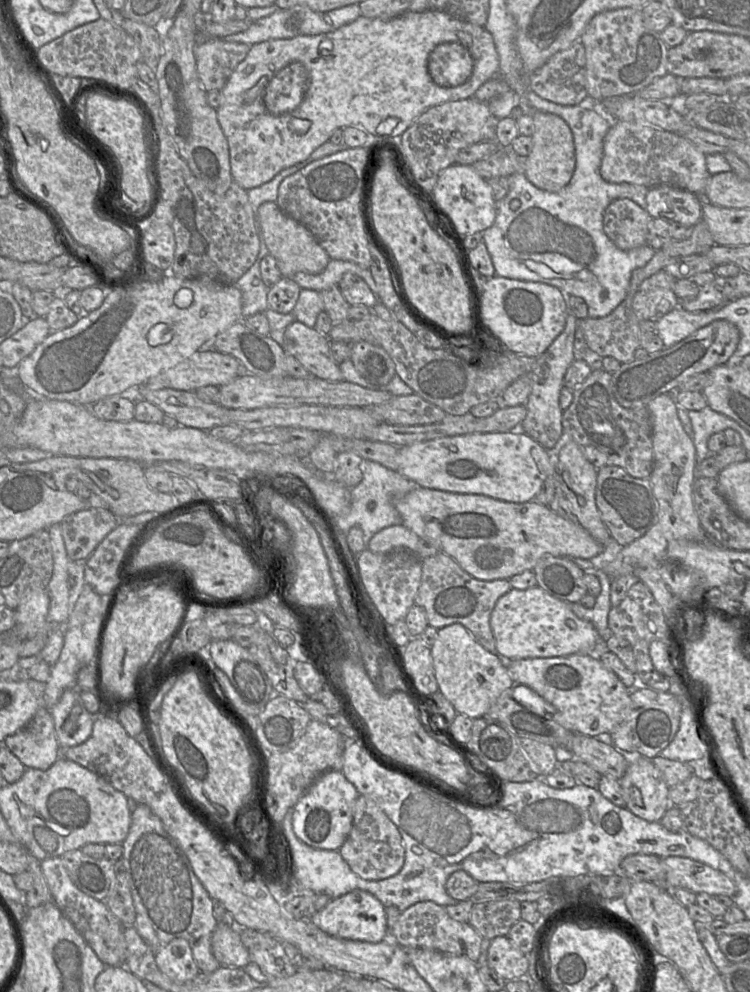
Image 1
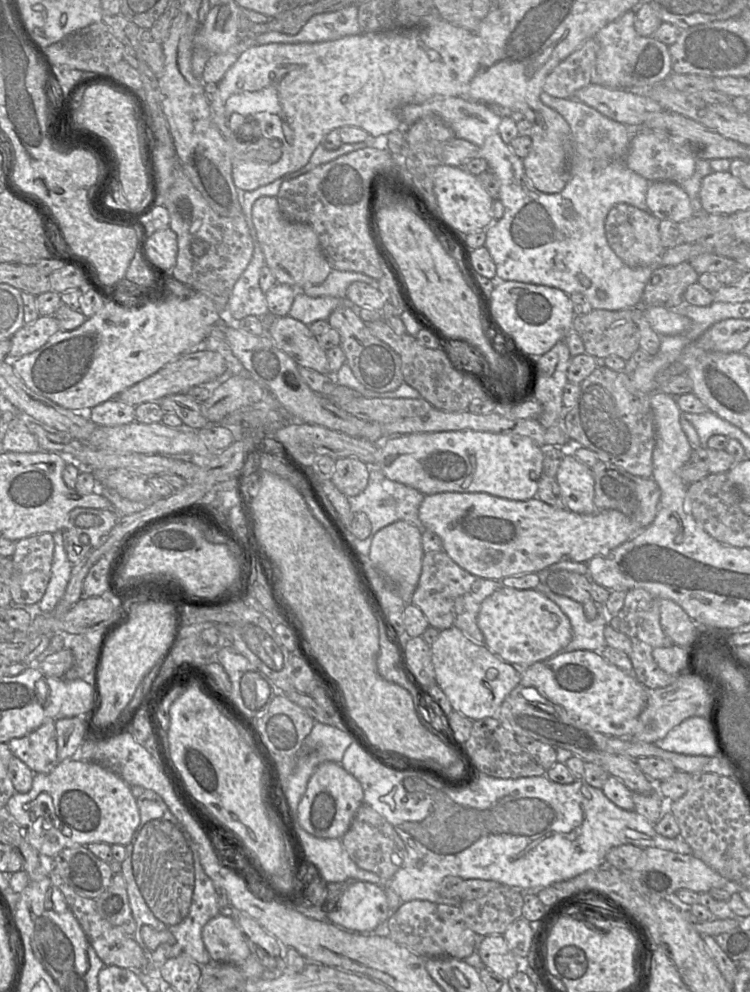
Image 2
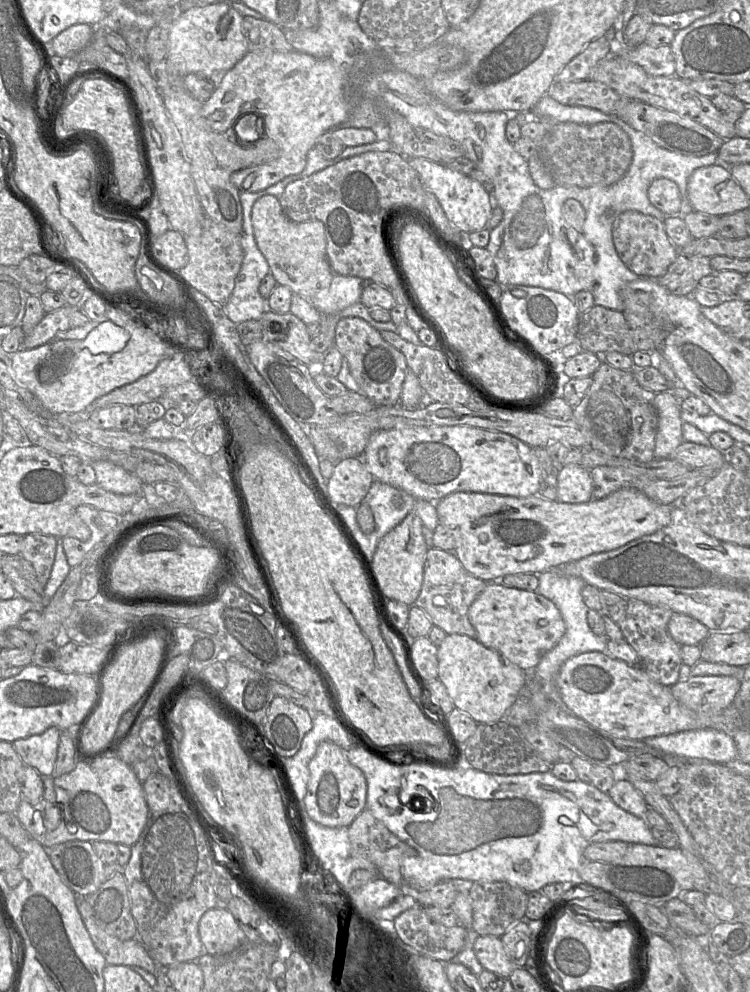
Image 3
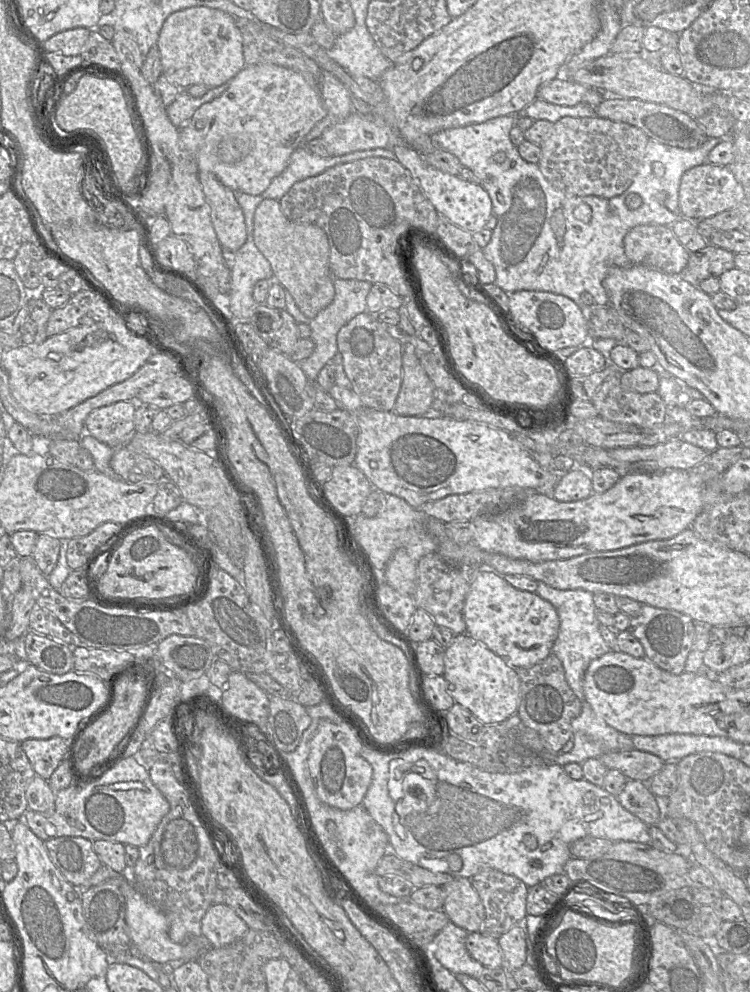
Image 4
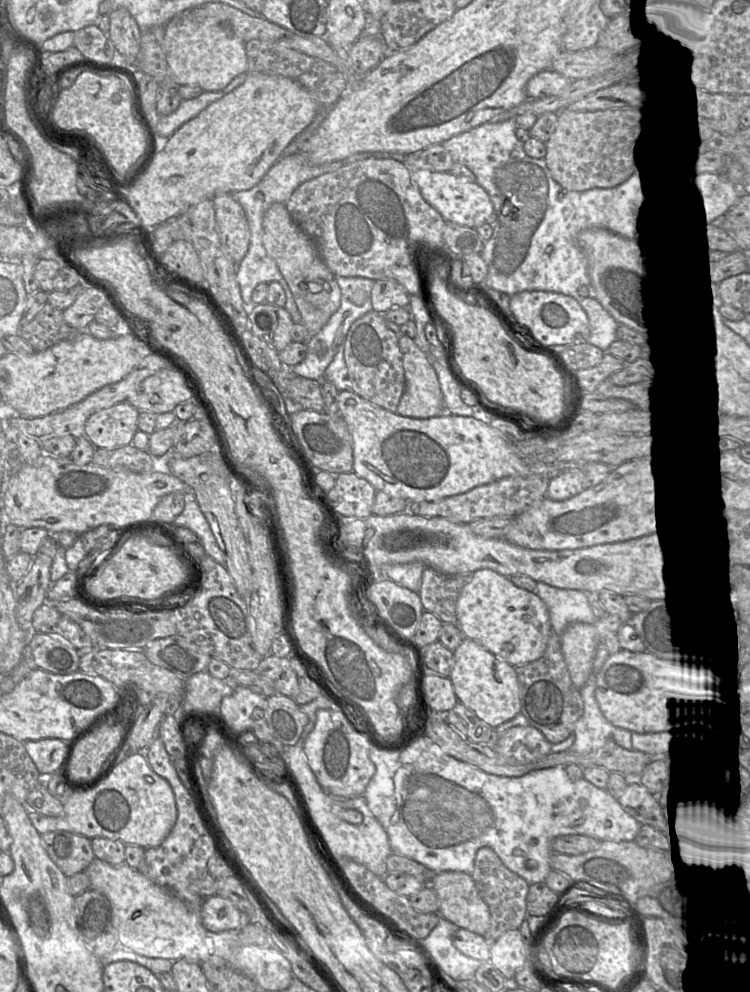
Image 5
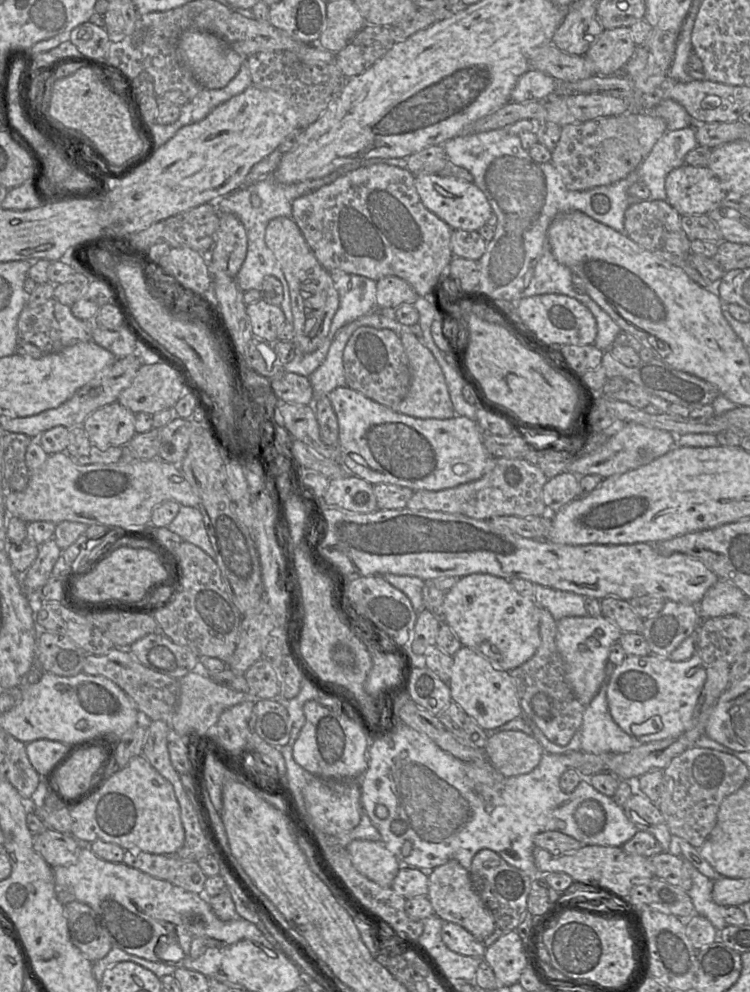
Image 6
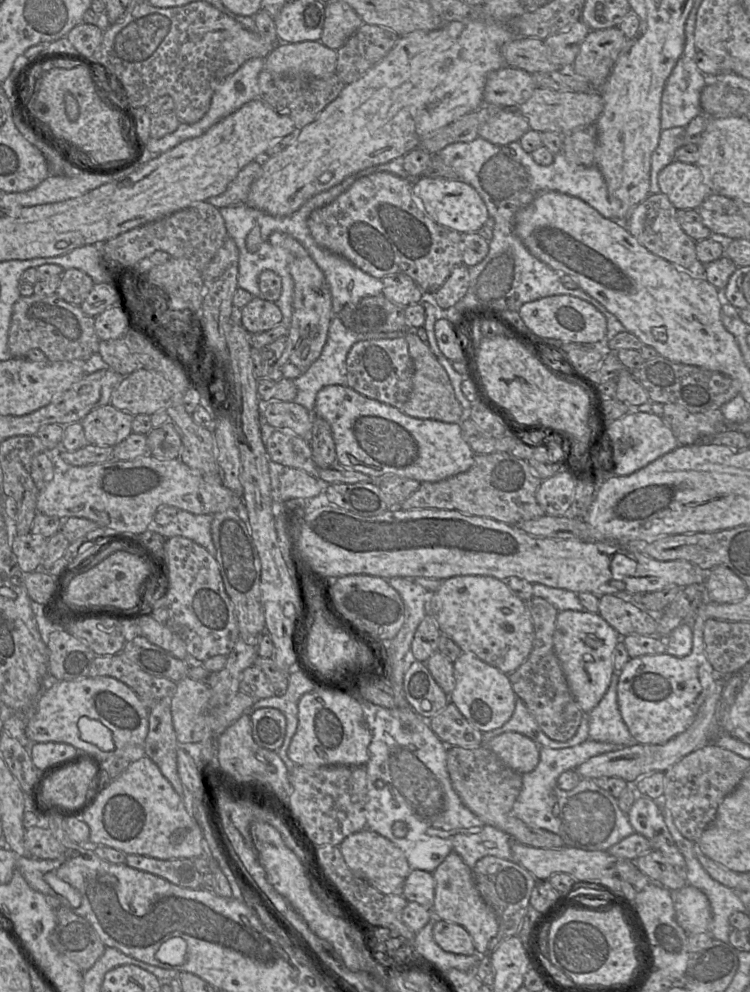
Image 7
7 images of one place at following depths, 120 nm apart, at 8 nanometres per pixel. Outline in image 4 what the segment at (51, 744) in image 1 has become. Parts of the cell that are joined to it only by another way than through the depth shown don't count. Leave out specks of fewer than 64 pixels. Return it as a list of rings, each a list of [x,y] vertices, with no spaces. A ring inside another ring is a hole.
[[[59,736],[27,739],[20,745],[36,775],[45,780],[50,778],[67,752],[67,740]]]

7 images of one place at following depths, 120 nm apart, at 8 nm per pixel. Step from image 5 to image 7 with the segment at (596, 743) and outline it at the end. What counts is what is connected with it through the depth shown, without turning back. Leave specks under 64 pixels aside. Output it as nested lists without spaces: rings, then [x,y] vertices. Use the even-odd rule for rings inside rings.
[[[613,672],[610,686],[599,704],[588,714],[589,739],[619,746],[638,744],[624,723],[617,700],[620,672]]]

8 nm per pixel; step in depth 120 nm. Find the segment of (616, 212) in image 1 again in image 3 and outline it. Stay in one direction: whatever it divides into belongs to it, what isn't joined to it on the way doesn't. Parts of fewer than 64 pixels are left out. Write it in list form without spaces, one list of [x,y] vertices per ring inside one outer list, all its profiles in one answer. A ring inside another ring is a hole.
[[[628,210],[613,223],[613,243],[623,263],[639,277],[658,279],[675,261],[679,249],[669,239],[663,221],[634,210]]]

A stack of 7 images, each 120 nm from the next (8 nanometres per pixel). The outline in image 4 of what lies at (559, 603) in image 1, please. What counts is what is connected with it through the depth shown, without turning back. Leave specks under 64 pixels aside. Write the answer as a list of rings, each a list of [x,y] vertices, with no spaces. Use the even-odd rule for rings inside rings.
[[[478,568],[466,596],[463,618],[466,634],[482,642],[509,666],[531,667],[544,660],[558,636],[560,619],[554,606],[536,592],[521,591],[488,568]]]

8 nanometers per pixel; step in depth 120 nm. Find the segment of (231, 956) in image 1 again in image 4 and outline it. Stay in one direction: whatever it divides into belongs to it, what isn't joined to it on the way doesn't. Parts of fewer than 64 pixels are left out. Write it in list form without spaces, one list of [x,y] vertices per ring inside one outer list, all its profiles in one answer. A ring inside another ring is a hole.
[[[225,903],[212,904],[201,920],[201,934],[214,948],[233,943],[248,929],[247,924]]]

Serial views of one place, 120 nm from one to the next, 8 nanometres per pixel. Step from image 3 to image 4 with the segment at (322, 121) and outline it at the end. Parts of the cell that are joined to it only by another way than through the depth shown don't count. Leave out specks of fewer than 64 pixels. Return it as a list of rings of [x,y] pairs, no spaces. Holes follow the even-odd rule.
[[[269,63],[246,65],[233,79],[229,82],[228,88],[214,100],[204,103],[192,116],[192,118],[181,128],[180,141],[184,149],[191,154],[198,166],[199,171],[212,172],[227,187],[235,193],[246,193],[249,195],[262,194],[270,185],[271,181],[281,174],[289,163],[291,154],[304,144],[305,136],[326,116],[326,109],[320,94],[319,85],[316,82],[308,81],[303,74],[292,69]]]

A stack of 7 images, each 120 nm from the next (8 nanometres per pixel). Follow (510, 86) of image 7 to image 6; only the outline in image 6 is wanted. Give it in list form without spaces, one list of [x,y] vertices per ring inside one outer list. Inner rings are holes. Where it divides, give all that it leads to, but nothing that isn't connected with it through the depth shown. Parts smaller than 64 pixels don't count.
[[[529,69],[521,75],[511,91],[512,102],[544,101],[558,89],[559,82],[550,75]]]

